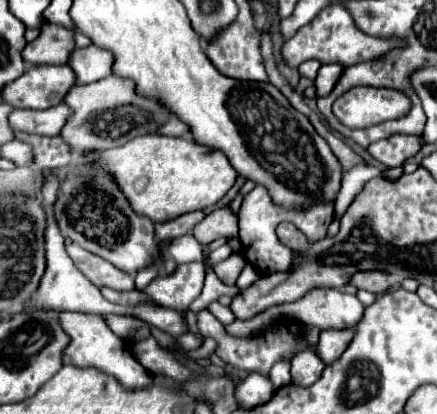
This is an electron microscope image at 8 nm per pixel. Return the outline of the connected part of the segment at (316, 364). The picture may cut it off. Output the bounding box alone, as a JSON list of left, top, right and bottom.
[291,351,325,387]

